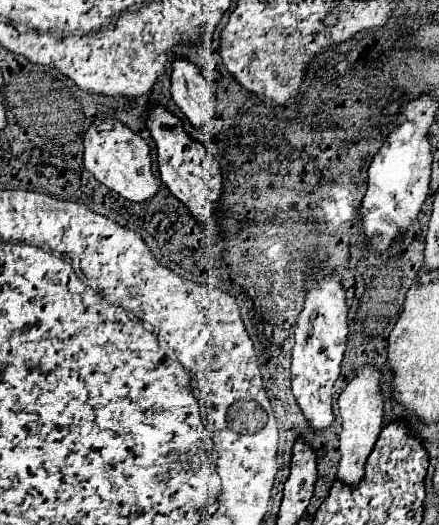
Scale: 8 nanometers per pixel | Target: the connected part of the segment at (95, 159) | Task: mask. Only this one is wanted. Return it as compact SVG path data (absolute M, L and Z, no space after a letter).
M113 121L111 129L105 123L91 125L89 131L85 133L83 145L85 145L85 153L83 153L85 169L91 171L99 183L115 191L119 197L125 197L131 203L145 203L147 199L155 197L155 193L159 191L161 181L151 171L147 141L137 137L131 129L127 129L119 121Z

